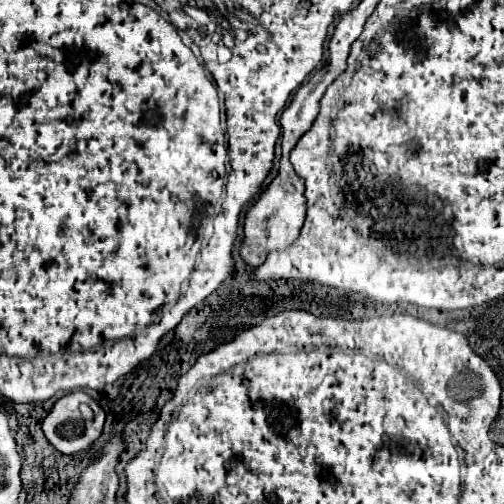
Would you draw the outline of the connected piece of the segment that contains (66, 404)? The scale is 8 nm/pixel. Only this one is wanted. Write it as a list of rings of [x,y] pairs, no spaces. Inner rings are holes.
[[[74,391],[74,393],[66,393],[64,397],[60,397],[52,411],[46,415],[46,419],[42,421],[42,431],[46,435],[46,439],[64,455],[72,455],[72,453],[78,453],[78,451],[84,451],[88,449],[102,433],[102,425],[104,425],[104,409],[86,393],[82,391]],[[82,405],[88,405],[92,409],[92,419],[84,419],[82,417],[82,411],[80,407]]]

